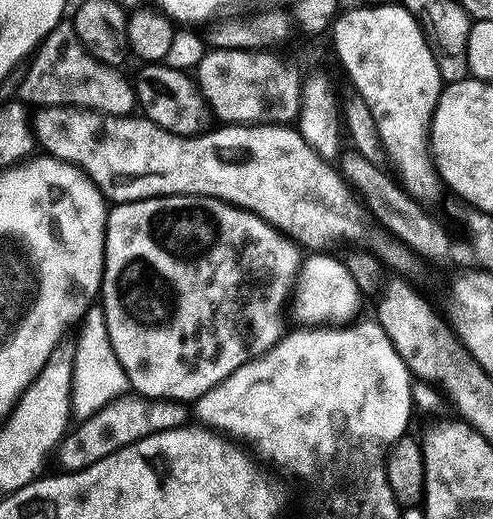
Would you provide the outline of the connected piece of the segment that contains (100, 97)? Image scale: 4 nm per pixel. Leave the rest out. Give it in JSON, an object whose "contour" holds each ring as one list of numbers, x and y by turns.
{"contour":[[60,21,43,38,26,67,27,72,19,83,18,98,32,108,84,107,86,111,99,111,102,115,131,115,136,110,132,80,127,80,122,70,90,55,77,37,74,22]]}

